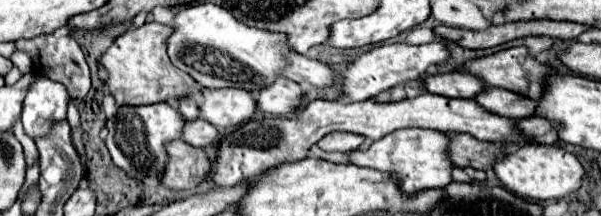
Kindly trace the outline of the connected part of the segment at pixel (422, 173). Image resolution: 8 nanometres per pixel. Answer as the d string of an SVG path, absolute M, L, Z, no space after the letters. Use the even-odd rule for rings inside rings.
M401 129L375 141L367 151L355 151L351 155L351 163L379 171L391 171L399 175L399 183L405 193L417 193L421 189L441 189L453 181L453 163L447 153L449 137L445 133L435 129Z

